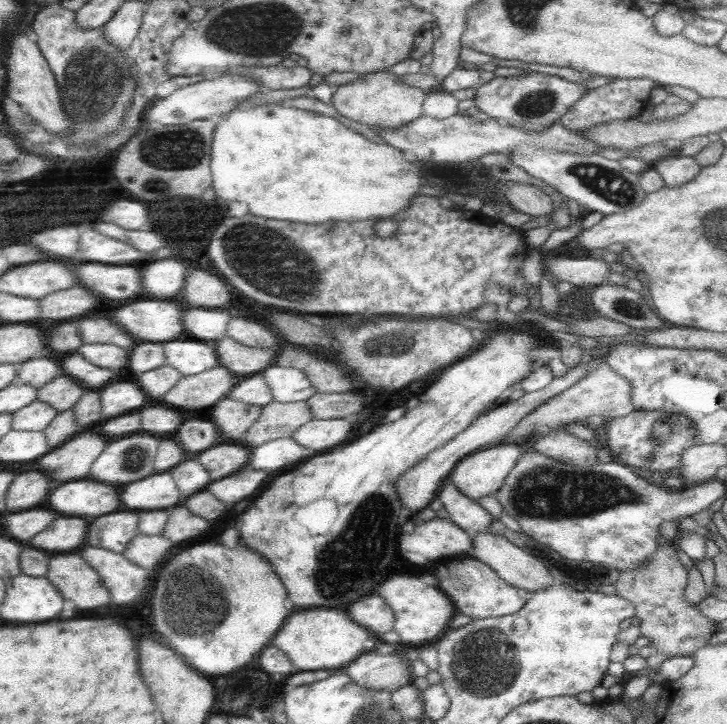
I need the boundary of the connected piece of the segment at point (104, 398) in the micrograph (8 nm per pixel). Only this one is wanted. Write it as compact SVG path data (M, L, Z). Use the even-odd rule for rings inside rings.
M115 382L100 388L98 394L101 401L101 418L115 418L129 410L137 410L145 406L147 398L135 382Z

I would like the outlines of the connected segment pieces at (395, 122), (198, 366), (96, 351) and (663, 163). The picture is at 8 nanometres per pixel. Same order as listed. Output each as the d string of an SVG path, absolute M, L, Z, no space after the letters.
M379 71L365 74L354 82L334 87L330 105L346 119L377 129L395 129L421 115L426 92L409 86L393 73Z
M169 342L162 344L165 365L177 370L181 376L199 374L219 365L213 344L201 342Z
M82 344L75 352L87 362L103 369L117 371L127 364L129 350L113 344Z
M681 155L681 157L667 156L656 160L651 165L663 181L665 187L681 185L697 175L699 165L695 159L690 156Z

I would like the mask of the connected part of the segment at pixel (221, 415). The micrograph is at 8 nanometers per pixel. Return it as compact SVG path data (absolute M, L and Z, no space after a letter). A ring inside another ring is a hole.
M219 400L219 404L215 402L213 406L213 414L211 420L213 425L219 431L219 436L225 438L239 438L243 436L245 430L259 418L261 407L251 406L240 403L235 400Z

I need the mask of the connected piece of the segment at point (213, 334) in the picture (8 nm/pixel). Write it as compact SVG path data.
M185 307L182 328L195 340L220 340L226 336L229 320L230 316L225 310Z

